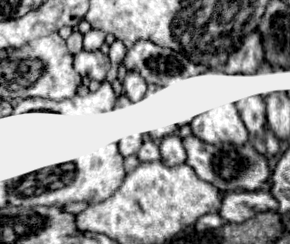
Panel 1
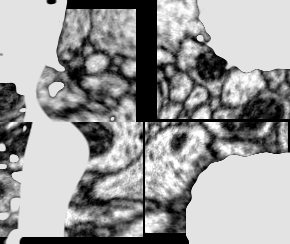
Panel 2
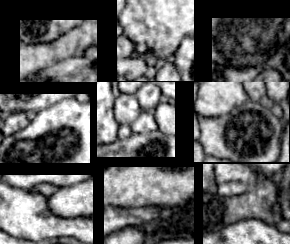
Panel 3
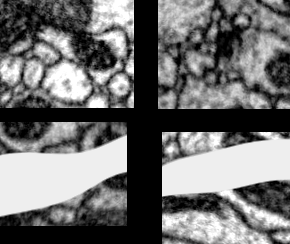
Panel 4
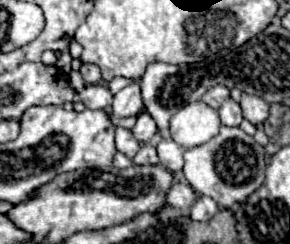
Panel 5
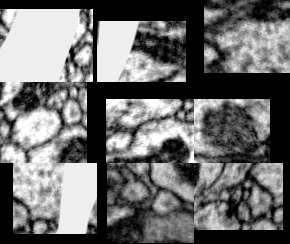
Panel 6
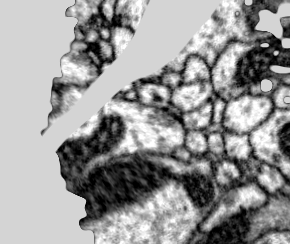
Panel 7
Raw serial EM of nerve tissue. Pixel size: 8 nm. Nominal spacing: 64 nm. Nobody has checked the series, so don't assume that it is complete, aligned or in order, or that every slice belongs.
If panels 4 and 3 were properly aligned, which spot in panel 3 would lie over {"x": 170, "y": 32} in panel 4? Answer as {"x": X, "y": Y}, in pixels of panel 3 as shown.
{"x": 161, "y": 44}

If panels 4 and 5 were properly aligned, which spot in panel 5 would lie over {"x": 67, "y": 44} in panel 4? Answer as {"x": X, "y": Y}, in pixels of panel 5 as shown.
{"x": 200, "y": 81}

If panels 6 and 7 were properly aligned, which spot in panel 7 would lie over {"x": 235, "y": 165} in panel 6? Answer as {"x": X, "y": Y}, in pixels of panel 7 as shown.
{"x": 85, "y": 5}

